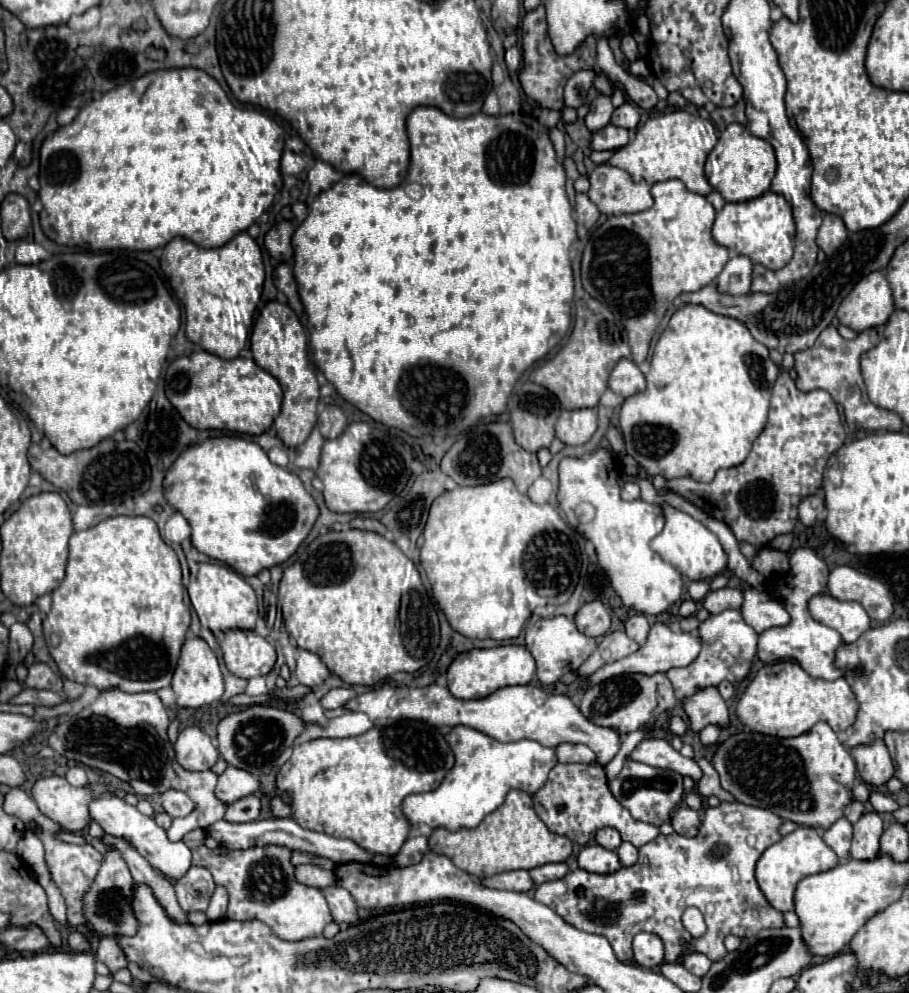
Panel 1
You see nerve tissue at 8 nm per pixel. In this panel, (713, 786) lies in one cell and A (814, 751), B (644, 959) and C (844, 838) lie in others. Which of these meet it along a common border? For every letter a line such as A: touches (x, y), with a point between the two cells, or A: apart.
A: touches (720, 782)
B: apart
C: apart

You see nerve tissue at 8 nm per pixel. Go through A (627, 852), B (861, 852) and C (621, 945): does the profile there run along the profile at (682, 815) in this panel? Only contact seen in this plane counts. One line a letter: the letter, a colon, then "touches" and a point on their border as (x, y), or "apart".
A: apart
B: apart
C: touches (697, 831)

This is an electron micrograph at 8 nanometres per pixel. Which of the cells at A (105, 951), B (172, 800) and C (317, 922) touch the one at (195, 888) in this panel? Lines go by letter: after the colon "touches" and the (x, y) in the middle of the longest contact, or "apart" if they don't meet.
A: apart
B: apart
C: touches (208, 871)

